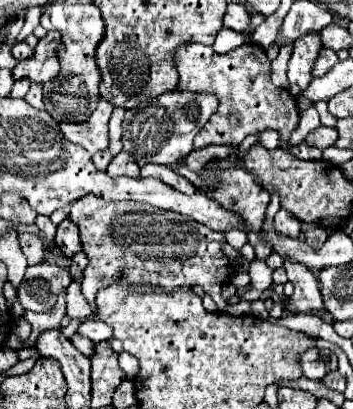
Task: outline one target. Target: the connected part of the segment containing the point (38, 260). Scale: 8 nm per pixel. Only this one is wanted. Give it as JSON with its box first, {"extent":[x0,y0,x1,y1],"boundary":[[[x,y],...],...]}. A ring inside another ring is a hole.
{"extent":[19,233,45,265],"boundary":[[[21,233],[19,235],[19,243],[21,243],[21,249],[23,249],[29,265],[45,263],[43,241],[41,241],[41,237],[37,233]]]}

